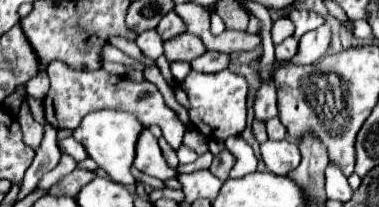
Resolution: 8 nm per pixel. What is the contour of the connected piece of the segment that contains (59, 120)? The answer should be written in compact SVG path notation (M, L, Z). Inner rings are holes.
M51 61L47 65L47 75L51 79L51 89L45 97L45 117L47 117L49 125L53 125L55 129L71 129L73 131L87 113L91 113L95 109L109 107L109 109L123 109L123 111L135 113L139 117L139 121L143 121L143 125L147 125L147 127L159 125L163 131L163 137L167 139L167 143L173 149L179 149L179 145L183 143L185 125L179 121L175 111L171 111L165 105L163 95L159 93L159 89L153 83L133 81L129 77L107 73L105 69L77 71L77 69L71 69L63 61Z

